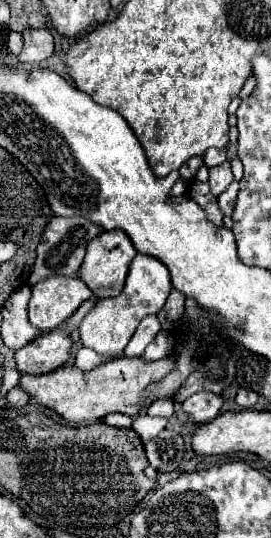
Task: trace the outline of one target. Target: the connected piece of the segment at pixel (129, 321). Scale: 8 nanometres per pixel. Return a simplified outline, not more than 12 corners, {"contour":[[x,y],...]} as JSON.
{"contour":[[136,254],[122,294],[100,298],[80,324],[82,344],[120,354],[140,320],[158,314],[168,268]]}

